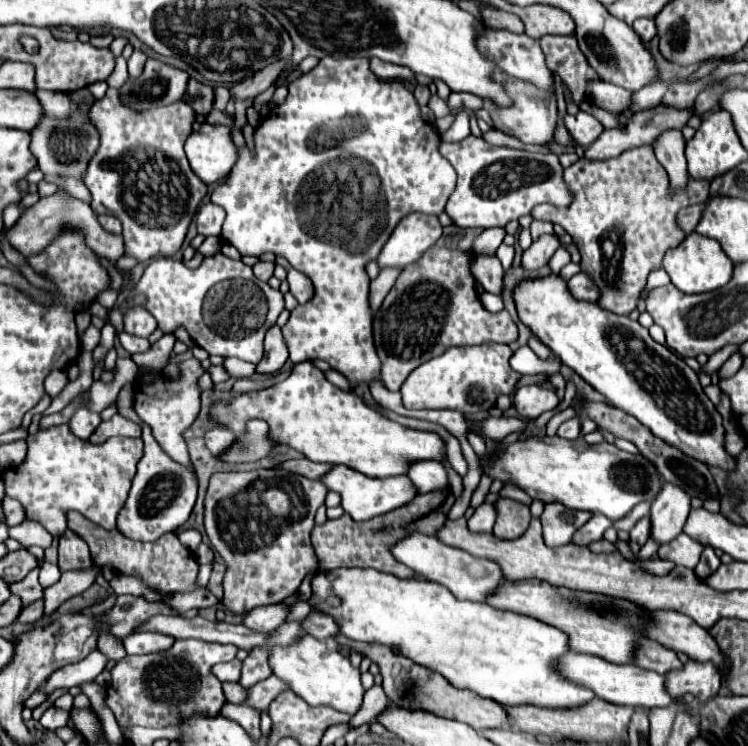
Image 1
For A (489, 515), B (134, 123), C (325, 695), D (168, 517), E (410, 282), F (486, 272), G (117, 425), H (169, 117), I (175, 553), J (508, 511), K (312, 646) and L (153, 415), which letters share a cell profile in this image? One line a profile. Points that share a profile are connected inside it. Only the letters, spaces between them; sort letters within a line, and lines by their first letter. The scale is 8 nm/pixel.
A
B H
C K
D
E
F
G
I
J
L

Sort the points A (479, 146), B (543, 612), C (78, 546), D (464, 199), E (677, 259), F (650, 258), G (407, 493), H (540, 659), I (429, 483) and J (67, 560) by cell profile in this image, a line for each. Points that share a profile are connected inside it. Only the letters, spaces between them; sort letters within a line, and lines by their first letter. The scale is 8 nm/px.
A D
B
C J
E
F
G
H
I

